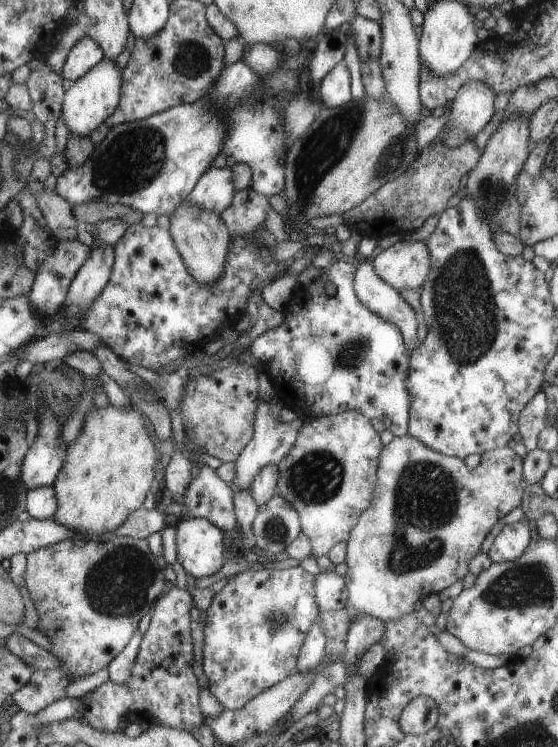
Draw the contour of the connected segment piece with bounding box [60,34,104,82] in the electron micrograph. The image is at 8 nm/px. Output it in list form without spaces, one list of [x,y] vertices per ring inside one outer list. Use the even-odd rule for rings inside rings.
[[[85,34],[69,49],[60,76],[69,82],[77,81],[103,57],[102,48]]]

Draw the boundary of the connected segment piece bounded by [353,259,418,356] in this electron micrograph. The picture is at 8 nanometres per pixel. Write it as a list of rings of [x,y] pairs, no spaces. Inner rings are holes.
[[[366,259],[355,263],[353,287],[359,302],[374,311],[383,320],[394,323],[402,333],[406,351],[409,353],[418,345],[415,310],[405,302],[392,286],[385,284],[375,273],[371,262]]]

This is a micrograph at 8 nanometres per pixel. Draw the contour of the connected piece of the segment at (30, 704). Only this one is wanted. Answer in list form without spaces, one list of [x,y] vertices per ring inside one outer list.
[[[35,669],[29,680],[11,695],[19,710],[28,715],[43,710],[48,704],[65,697],[70,678],[57,669]]]

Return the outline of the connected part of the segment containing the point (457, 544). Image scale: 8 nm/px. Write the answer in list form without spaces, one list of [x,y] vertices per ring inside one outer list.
[[[407,434],[403,437],[394,436],[388,444],[383,446],[381,456],[378,458],[378,470],[374,492],[372,493],[372,501],[358,518],[357,524],[350,530],[349,537],[346,540],[346,557],[344,562],[347,570],[342,577],[348,592],[344,606],[348,612],[348,621],[350,622],[353,617],[362,614],[377,617],[383,622],[406,615],[413,612],[412,606],[417,600],[421,601],[425,596],[430,594],[438,594],[444,588],[447,588],[449,584],[453,584],[455,580],[461,580],[467,574],[467,562],[477,552],[480,552],[479,544],[487,536],[489,528],[495,524],[495,520],[499,516],[505,516],[510,510],[519,505],[519,498],[521,498],[521,456],[517,458],[514,449],[504,446],[481,453],[478,465],[470,469],[465,466],[462,459],[448,457],[447,455],[432,451],[422,442],[415,440],[415,438]]]

